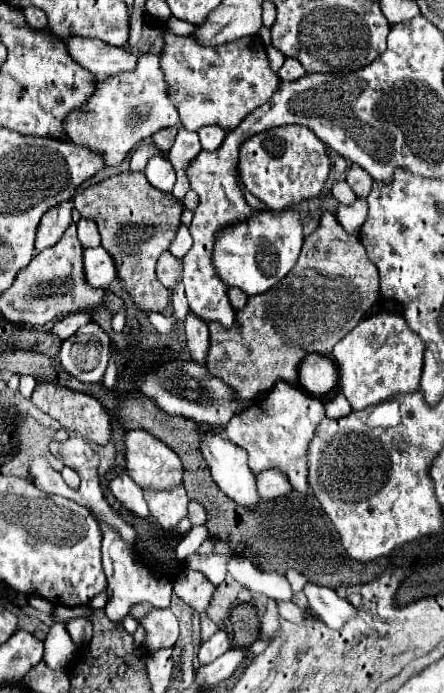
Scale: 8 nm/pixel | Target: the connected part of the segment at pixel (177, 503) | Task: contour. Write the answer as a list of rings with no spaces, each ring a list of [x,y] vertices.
[[[180,485],[174,491],[146,491],[144,497],[150,509],[150,515],[160,523],[162,529],[172,529],[178,525],[188,511],[188,495]]]

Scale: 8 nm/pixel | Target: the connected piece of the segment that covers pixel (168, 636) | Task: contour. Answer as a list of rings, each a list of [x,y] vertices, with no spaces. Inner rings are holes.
[[[152,609],[142,619],[140,625],[146,631],[144,647],[156,651],[162,647],[172,647],[178,639],[178,621],[170,609]]]

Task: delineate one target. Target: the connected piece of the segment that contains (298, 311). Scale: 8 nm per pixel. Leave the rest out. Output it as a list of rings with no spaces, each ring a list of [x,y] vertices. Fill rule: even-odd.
[[[324,211],[318,231],[304,239],[302,253],[290,275],[272,291],[250,297],[232,331],[224,331],[218,323],[208,325],[208,371],[230,383],[240,399],[268,393],[278,381],[296,385],[304,357],[310,353],[328,355],[338,339],[360,323],[378,295],[378,271],[370,263],[364,245],[356,235],[348,235],[330,211]]]

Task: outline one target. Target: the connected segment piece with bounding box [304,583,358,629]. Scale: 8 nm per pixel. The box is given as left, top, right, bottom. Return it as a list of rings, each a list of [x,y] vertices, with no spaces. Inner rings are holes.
[[[308,583],[304,587],[304,593],[308,597],[310,609],[330,627],[330,629],[342,629],[348,619],[352,619],[358,611],[354,605],[342,597],[336,595],[330,587],[320,587],[314,583]]]

